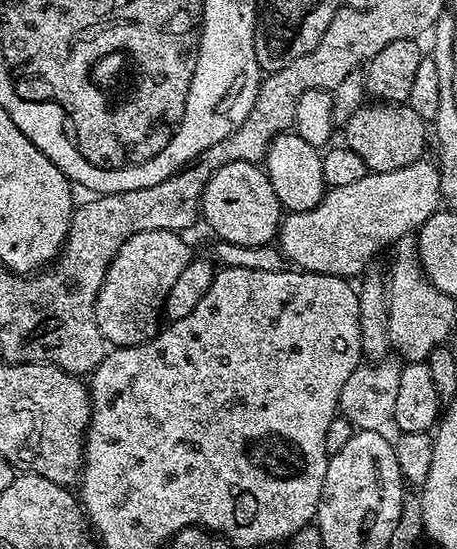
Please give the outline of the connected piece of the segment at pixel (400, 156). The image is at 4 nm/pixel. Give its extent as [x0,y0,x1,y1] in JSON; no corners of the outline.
[345,100,429,174]

